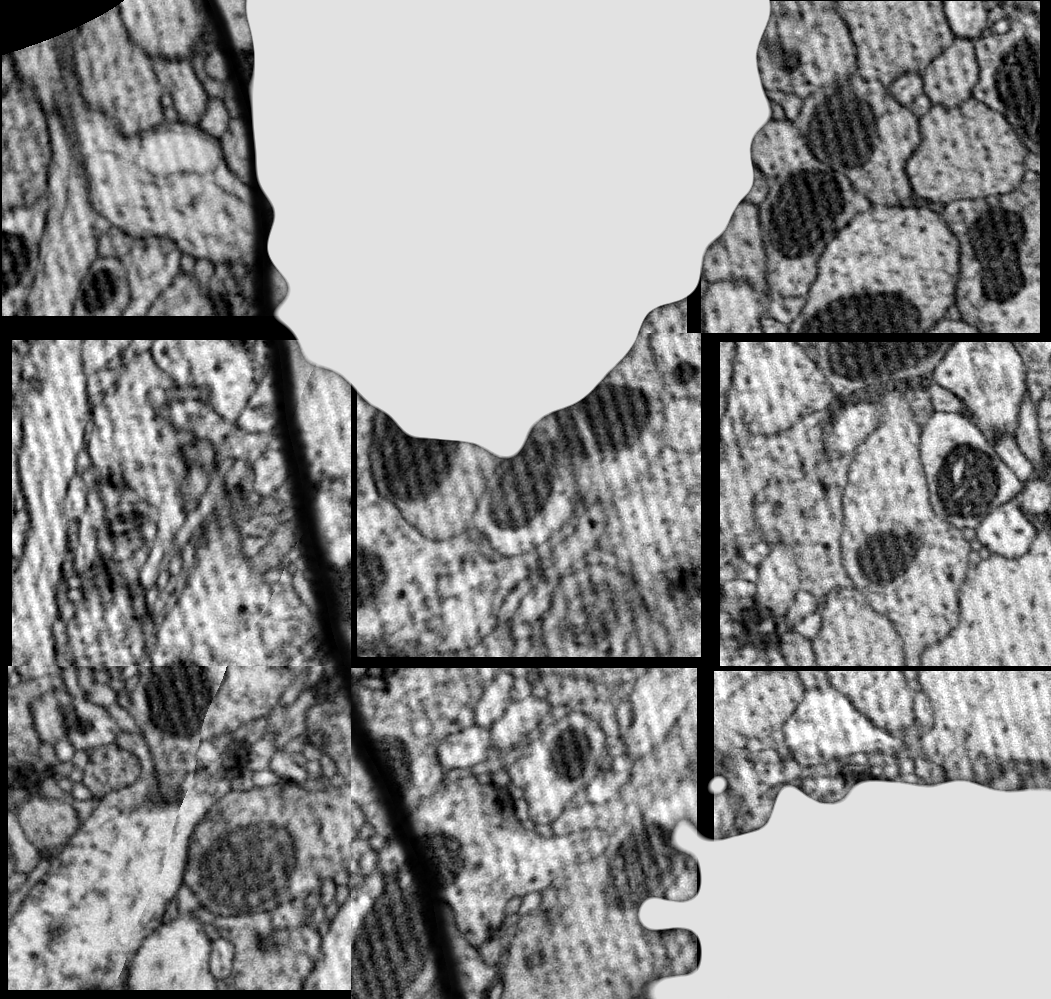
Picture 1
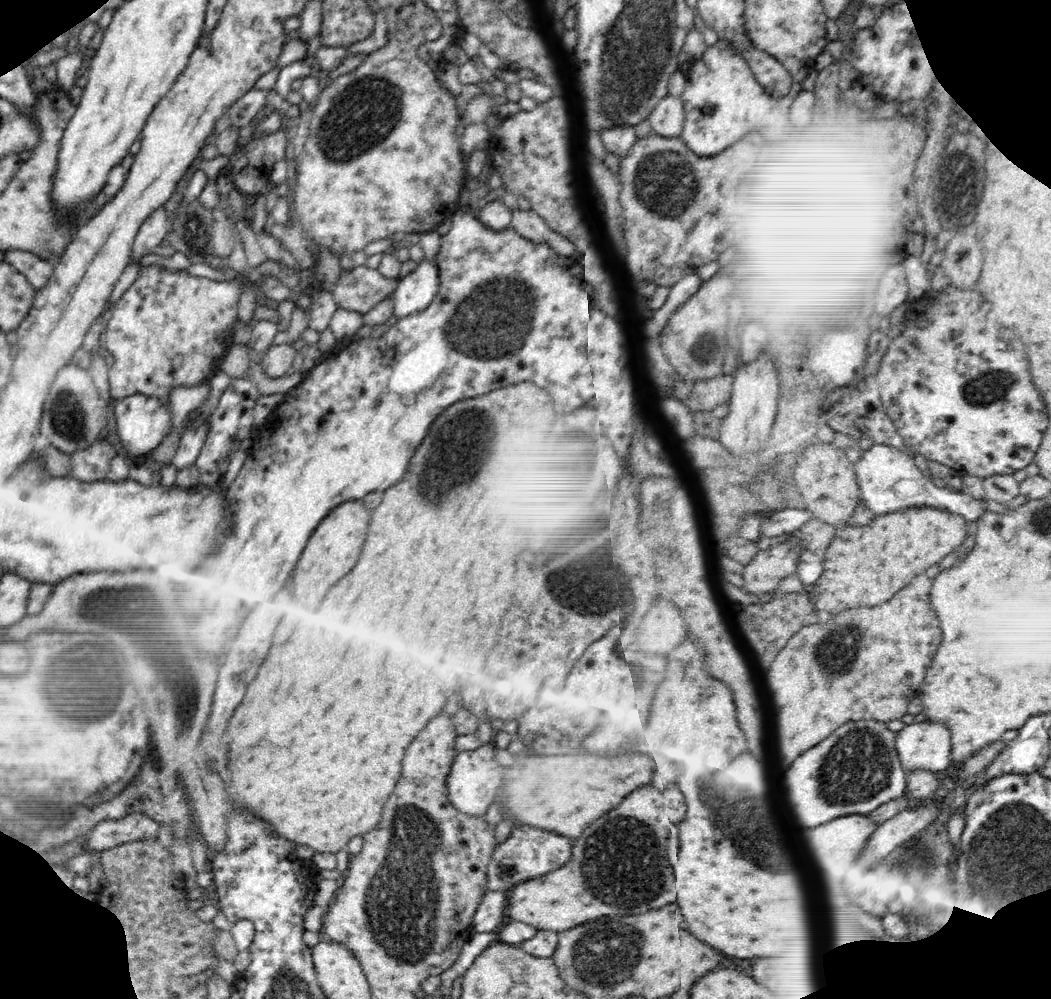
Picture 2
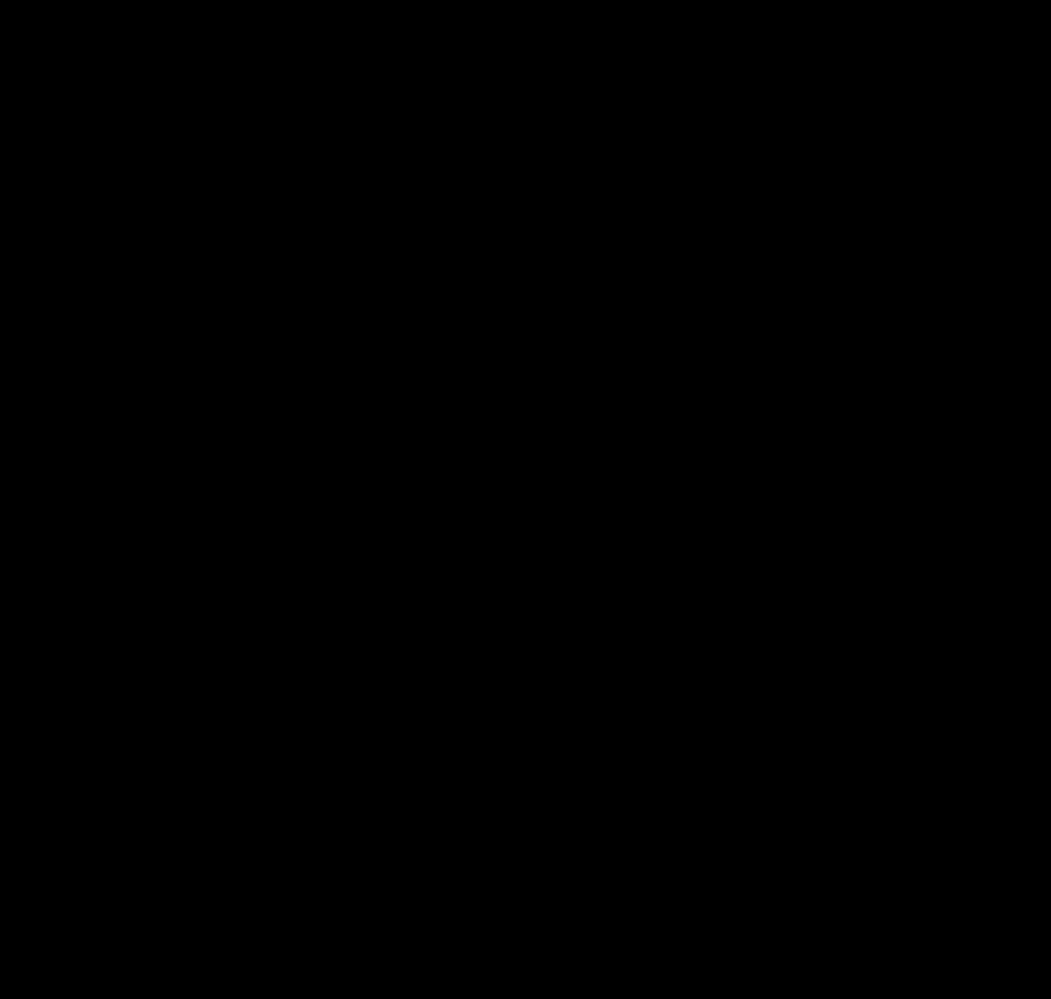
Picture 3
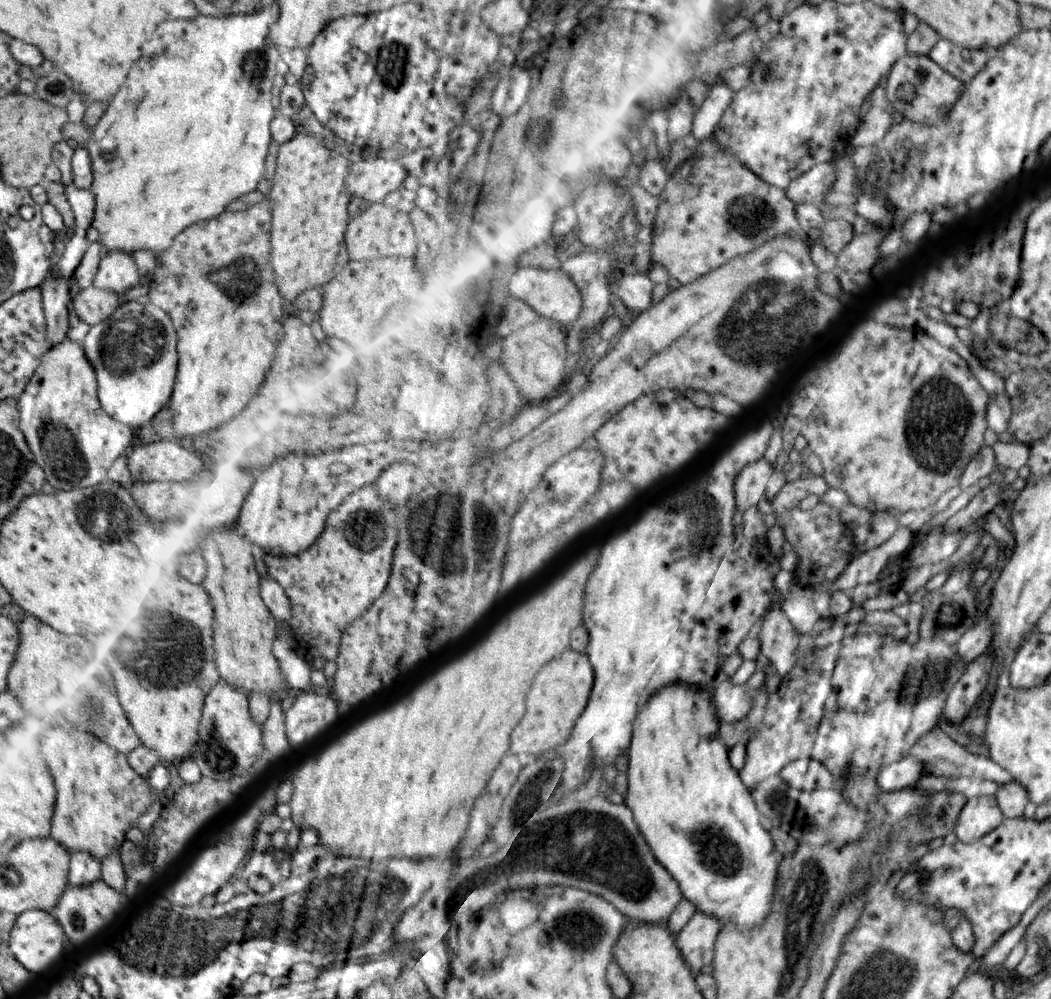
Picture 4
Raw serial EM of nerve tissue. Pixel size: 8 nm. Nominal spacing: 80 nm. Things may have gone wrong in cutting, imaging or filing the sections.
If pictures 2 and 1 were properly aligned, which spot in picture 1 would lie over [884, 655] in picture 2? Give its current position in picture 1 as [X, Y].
[923, 591]

